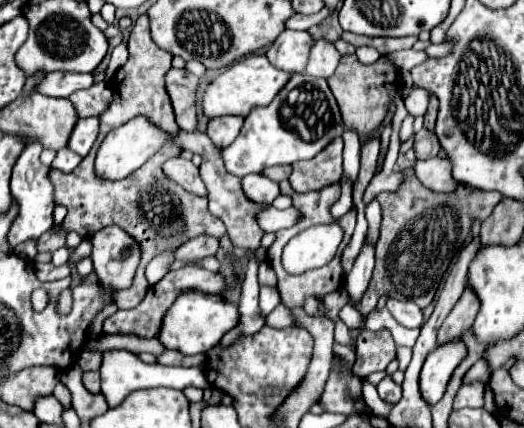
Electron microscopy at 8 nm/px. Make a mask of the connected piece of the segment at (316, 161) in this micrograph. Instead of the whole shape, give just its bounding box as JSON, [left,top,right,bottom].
[290,138,342,192]

